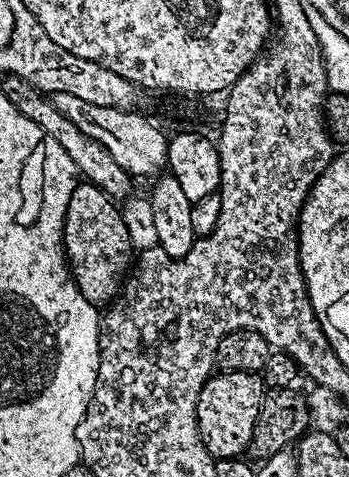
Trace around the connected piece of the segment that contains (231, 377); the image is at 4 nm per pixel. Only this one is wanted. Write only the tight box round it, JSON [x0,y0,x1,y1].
[196,371,264,461]

